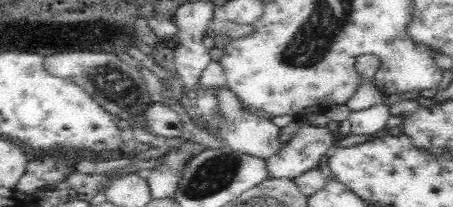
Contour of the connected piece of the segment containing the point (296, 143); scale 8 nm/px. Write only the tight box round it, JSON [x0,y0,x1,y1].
[266,125,345,179]

